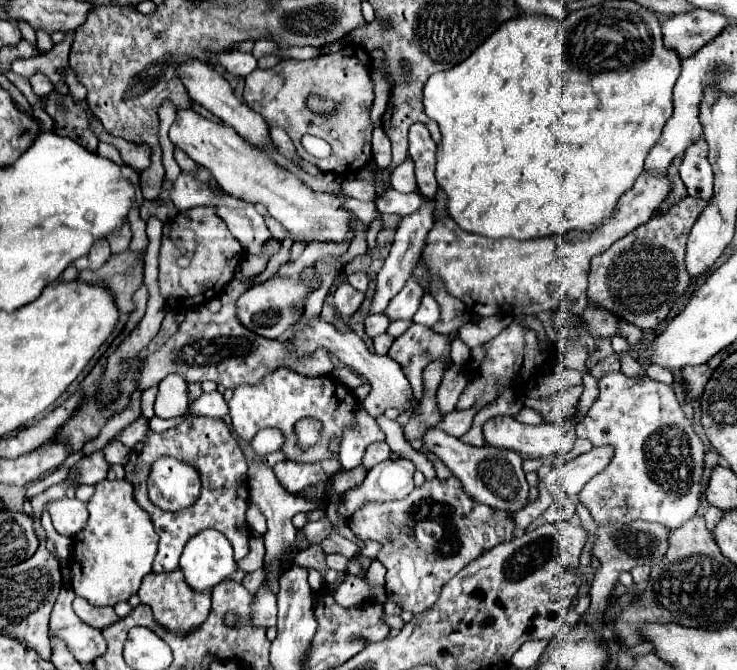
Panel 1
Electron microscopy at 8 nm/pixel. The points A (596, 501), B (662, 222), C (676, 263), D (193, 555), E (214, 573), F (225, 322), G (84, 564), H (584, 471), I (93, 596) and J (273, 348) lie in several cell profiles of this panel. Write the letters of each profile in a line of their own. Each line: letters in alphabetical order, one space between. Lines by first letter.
A
B C
D E
F J
G I
H

